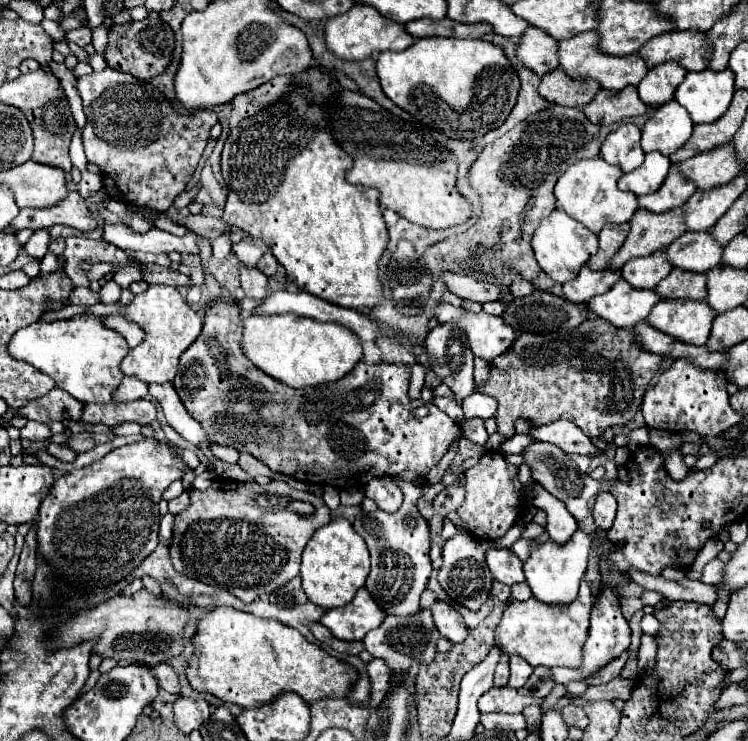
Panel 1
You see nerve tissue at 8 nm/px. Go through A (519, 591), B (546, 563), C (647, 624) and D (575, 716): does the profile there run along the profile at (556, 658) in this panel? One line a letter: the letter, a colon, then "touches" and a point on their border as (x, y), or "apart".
A: touches (521, 600)
B: touches (560, 605)
C: apart
D: apart

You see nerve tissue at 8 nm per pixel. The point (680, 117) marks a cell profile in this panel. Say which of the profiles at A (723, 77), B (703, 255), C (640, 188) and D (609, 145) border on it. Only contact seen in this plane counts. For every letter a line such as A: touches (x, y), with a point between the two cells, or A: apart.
A: touches (684, 109)
B: apart
C: touches (658, 152)
D: touches (640, 142)

